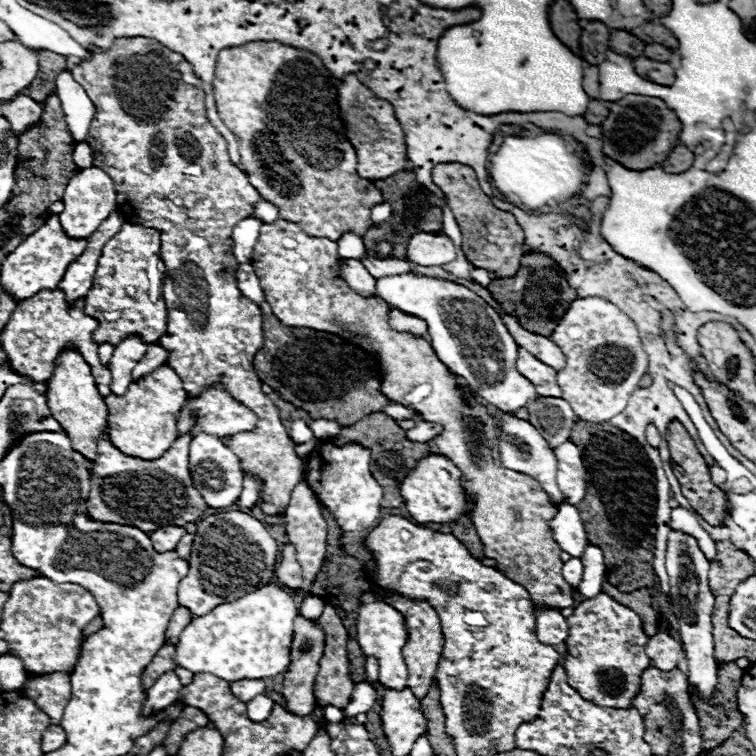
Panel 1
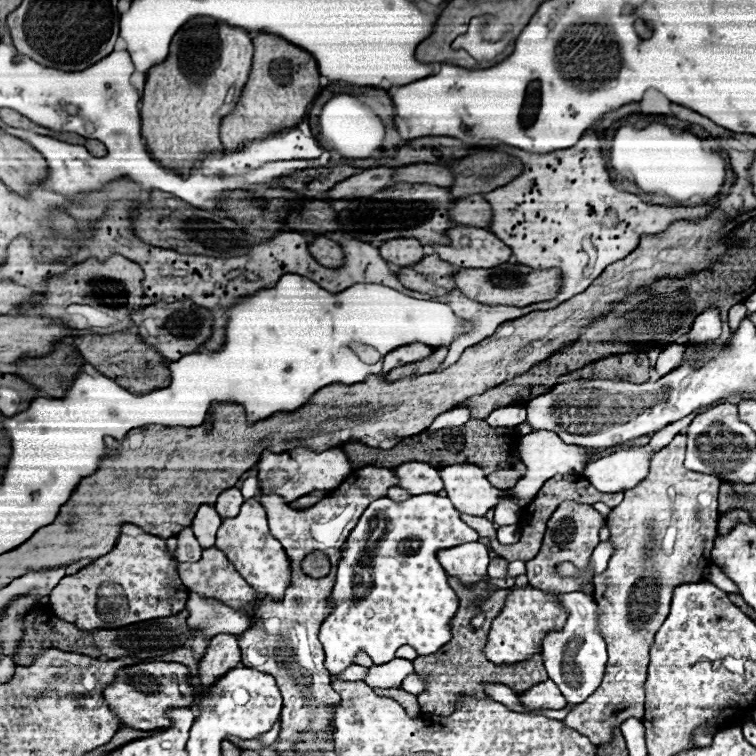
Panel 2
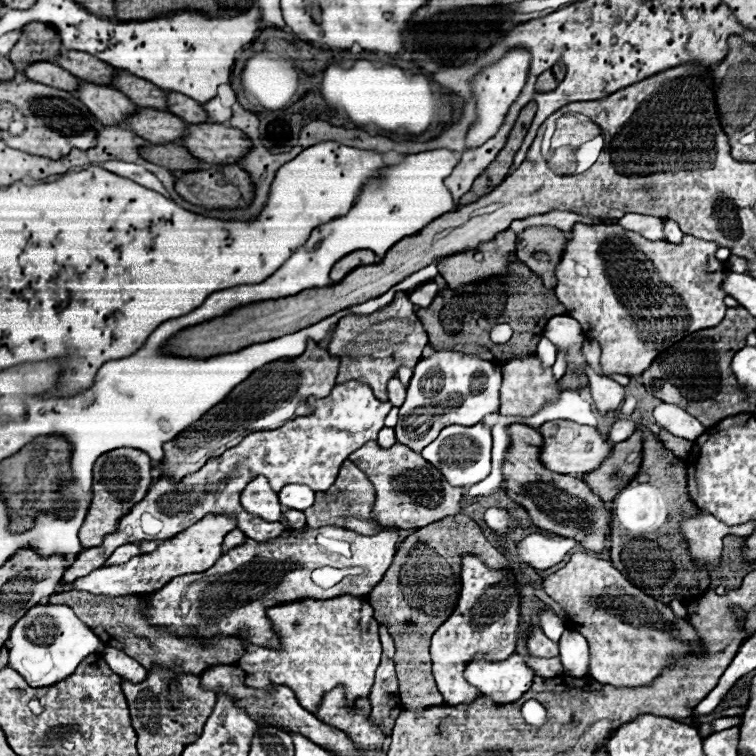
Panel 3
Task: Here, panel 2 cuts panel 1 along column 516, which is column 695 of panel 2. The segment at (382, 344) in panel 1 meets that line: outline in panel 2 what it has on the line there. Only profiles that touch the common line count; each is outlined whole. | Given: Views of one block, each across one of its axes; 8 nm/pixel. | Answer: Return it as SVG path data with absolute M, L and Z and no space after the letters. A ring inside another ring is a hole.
M678 434L668 446L654 452L650 462L648 478L642 480L634 490L624 494L624 500L610 514L610 532L614 542L614 554L608 562L608 568L602 574L596 574L594 584L594 602L598 604L598 632L602 634L608 648L608 666L602 684L598 690L580 704L574 704L568 716L562 720L564 726L588 736L592 744L608 744L614 738L614 730L626 718L644 716L644 682L650 664L650 648L654 644L654 634L658 626L670 614L672 590L680 584L702 582L704 568L712 564L712 548L718 526L718 486L720 480L710 474L700 474L684 468L686 436Z

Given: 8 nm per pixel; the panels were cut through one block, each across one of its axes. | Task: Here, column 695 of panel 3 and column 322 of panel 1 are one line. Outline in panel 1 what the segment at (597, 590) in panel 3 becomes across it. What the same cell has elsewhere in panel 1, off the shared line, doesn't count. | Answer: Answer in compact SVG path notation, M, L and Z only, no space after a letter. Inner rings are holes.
M298 616L294 622L294 638L292 638L292 662L284 674L284 690L282 696L286 700L286 708L296 716L308 716L314 710L314 680L318 674L318 662L324 650L324 632L314 624L314 620Z

